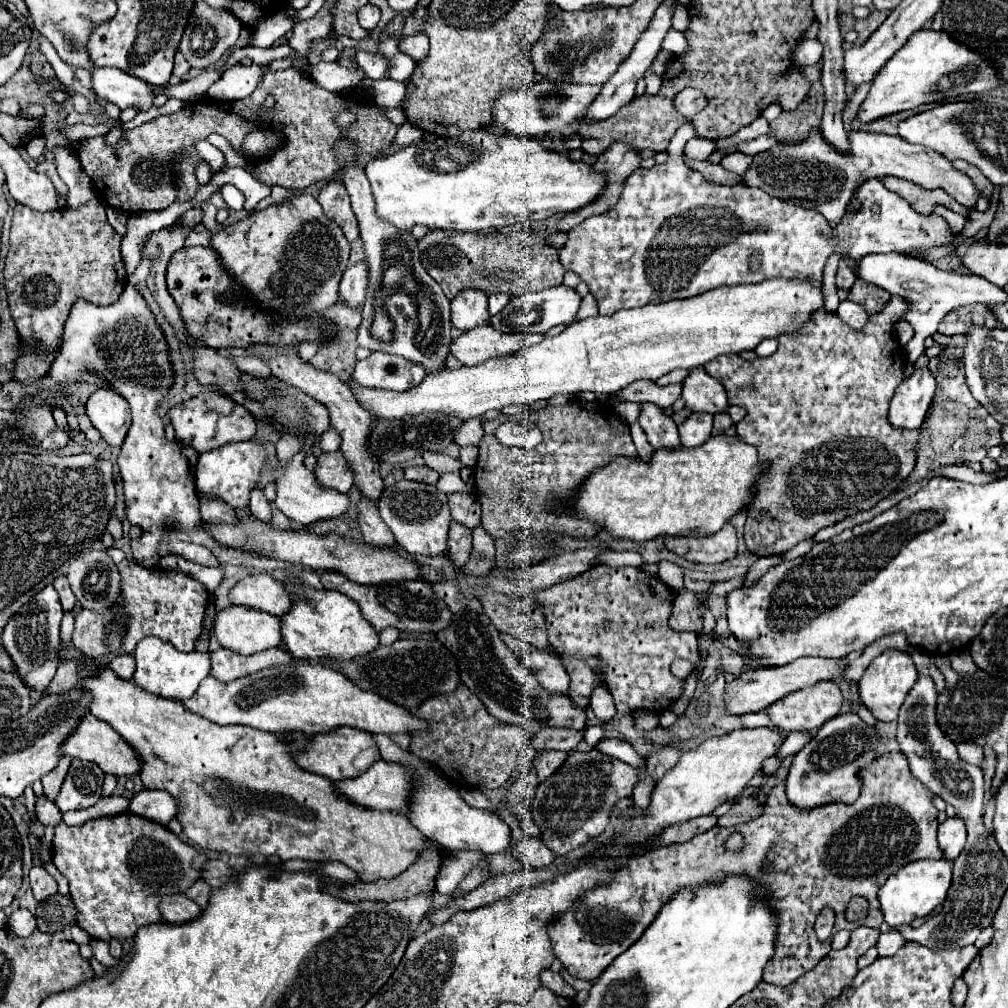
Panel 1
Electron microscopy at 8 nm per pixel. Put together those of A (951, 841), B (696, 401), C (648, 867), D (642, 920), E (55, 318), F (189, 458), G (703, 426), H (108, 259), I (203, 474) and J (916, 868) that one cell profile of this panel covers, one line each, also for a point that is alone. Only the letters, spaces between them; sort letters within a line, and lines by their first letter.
A
B
C D
E H
F
G
I
J

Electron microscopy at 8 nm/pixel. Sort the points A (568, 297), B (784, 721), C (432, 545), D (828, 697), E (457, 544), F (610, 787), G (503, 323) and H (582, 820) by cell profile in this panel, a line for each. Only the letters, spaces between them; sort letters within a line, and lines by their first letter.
A G
B D
C
E
F H

